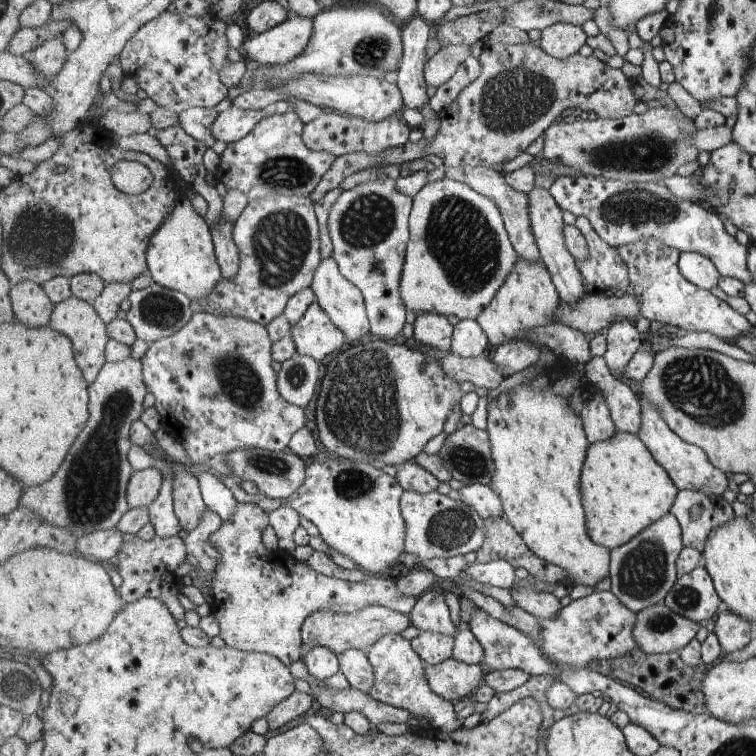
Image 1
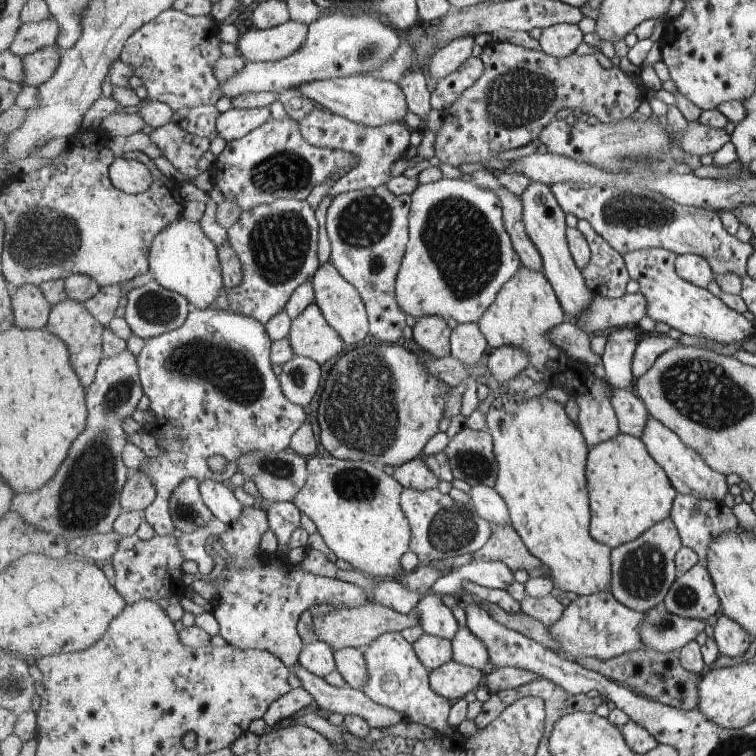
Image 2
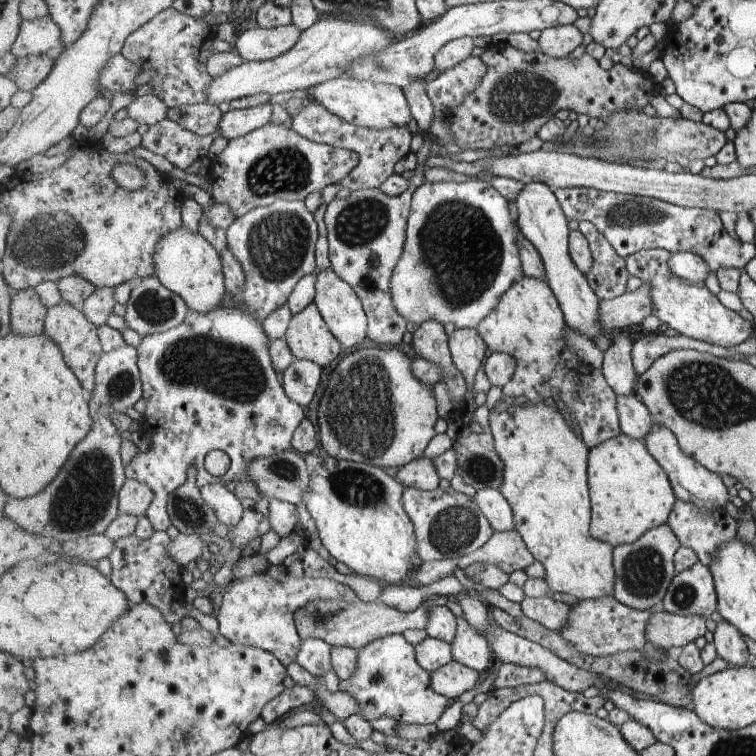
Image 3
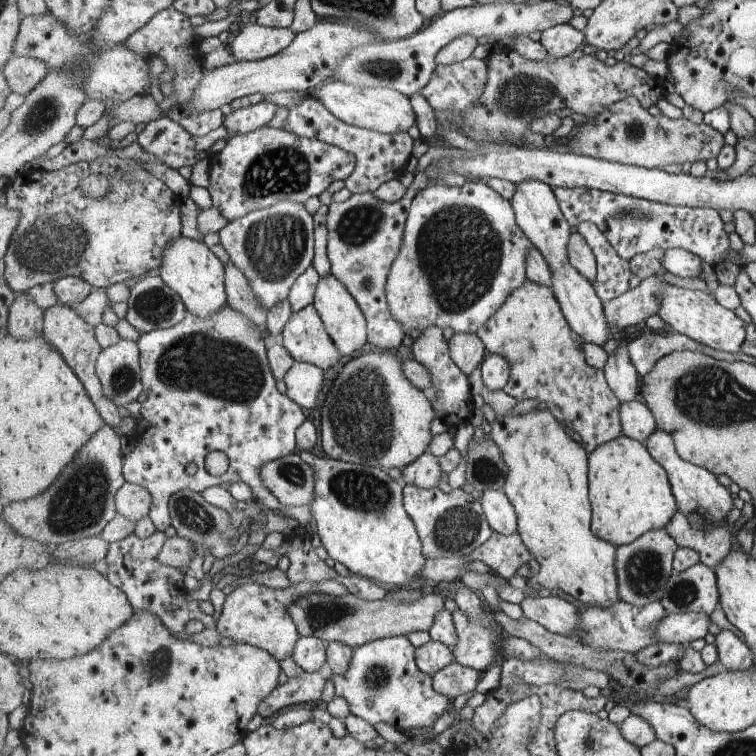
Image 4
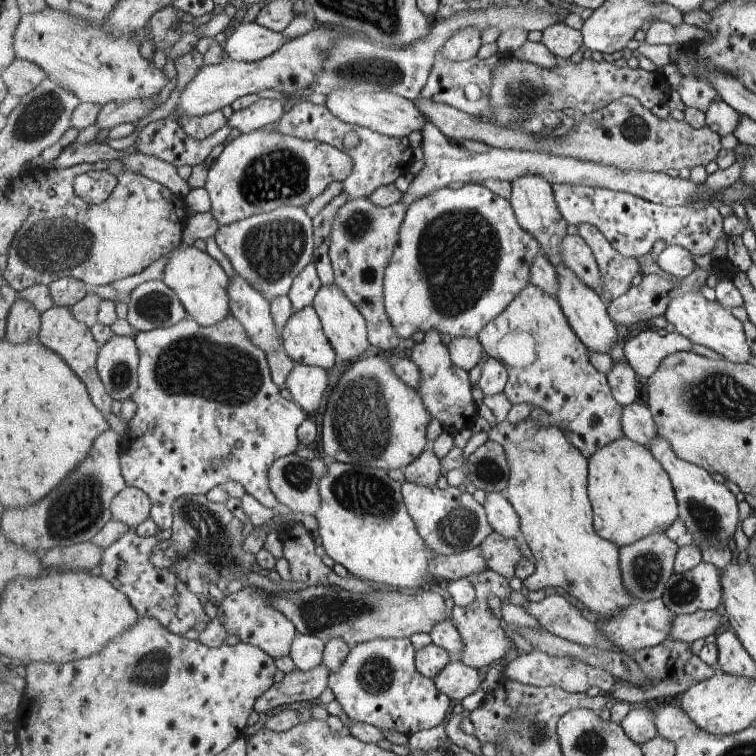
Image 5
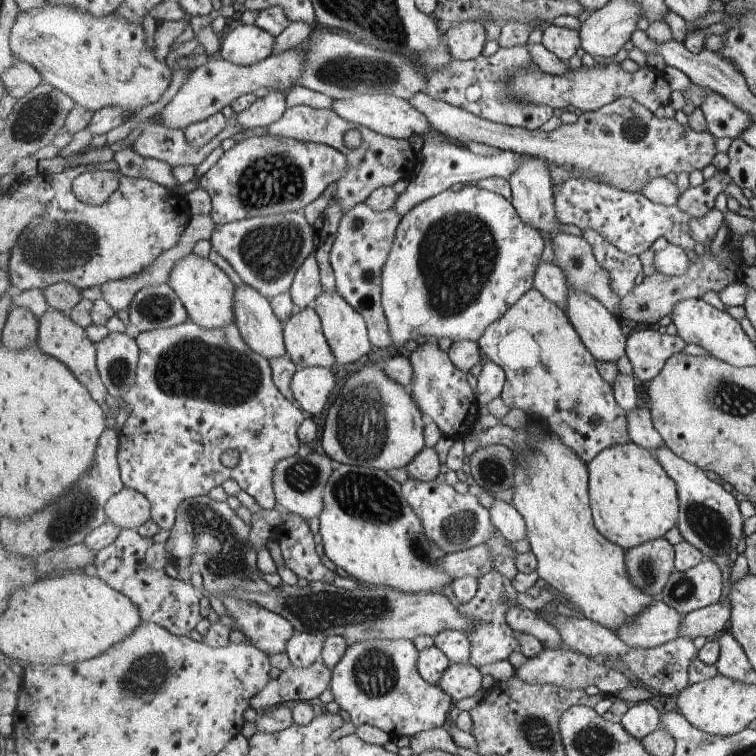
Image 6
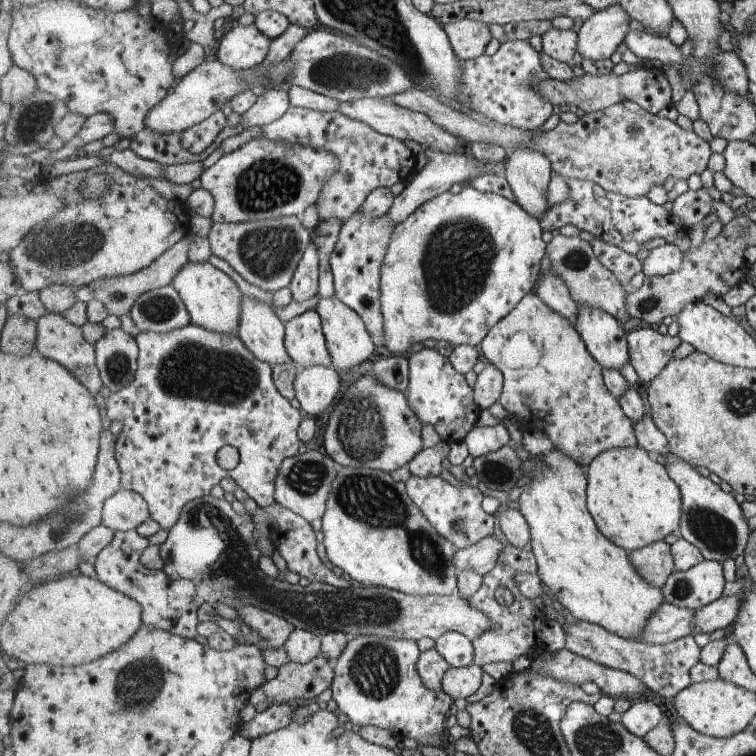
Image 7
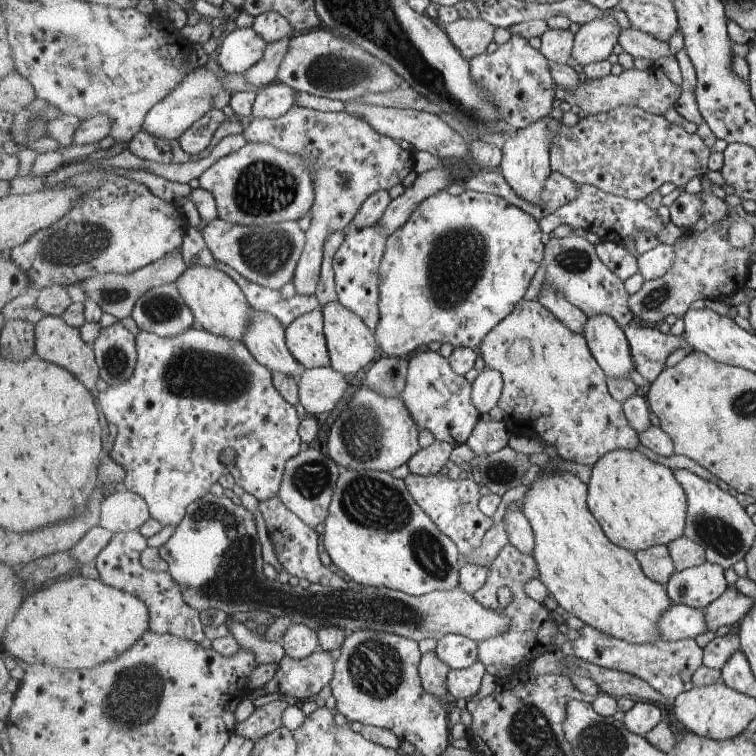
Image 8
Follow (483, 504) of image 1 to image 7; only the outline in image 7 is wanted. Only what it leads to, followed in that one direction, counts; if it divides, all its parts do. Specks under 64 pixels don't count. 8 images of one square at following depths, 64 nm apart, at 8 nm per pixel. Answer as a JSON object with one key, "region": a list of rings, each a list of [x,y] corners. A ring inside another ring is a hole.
{"region":[[[506,508],[496,514],[500,529],[507,541],[516,548],[528,549],[531,547],[532,533],[526,517],[515,508]]]}

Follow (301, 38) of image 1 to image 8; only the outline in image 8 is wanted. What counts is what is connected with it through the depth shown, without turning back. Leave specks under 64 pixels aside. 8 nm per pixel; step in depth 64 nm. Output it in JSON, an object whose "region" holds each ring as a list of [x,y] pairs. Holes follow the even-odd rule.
{"region":[[[230,26],[226,28],[213,57],[227,73],[243,74],[263,60],[267,45],[267,40],[252,26]]]}

